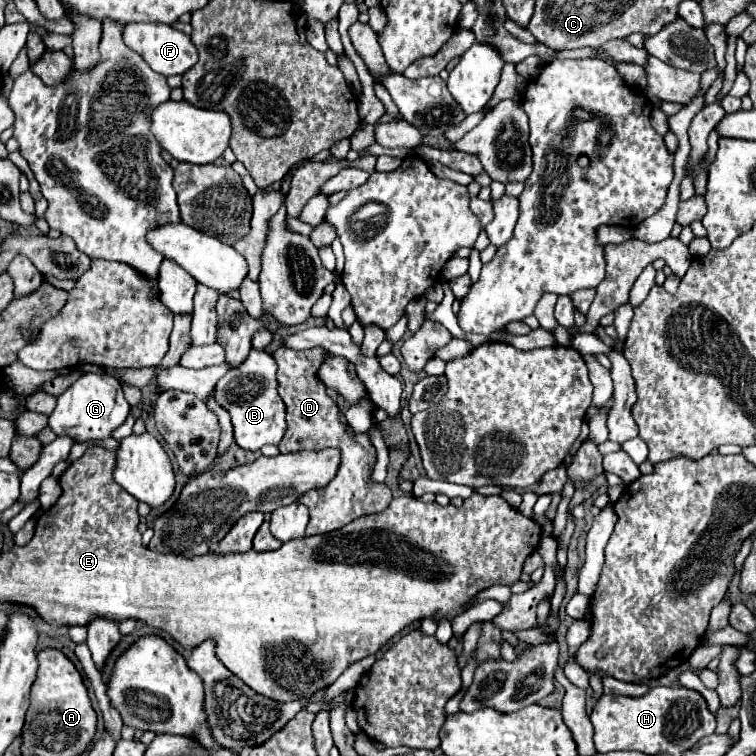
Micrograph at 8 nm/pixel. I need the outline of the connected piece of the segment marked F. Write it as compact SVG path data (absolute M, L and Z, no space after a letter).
M129 23L127 29L123 31L127 45L131 45L131 49L135 49L147 63L151 69L155 69L155 73L161 73L163 77L171 77L171 75L183 75L185 71L189 71L195 63L197 63L197 49L191 43L189 35L173 29L171 25L165 23Z

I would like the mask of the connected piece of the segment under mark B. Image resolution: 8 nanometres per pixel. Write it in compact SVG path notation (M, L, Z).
M251 351L243 365L227 371L217 387L215 399L231 415L235 443L247 451L259 451L263 445L279 445L285 435L285 405L277 393L277 365L265 351Z

